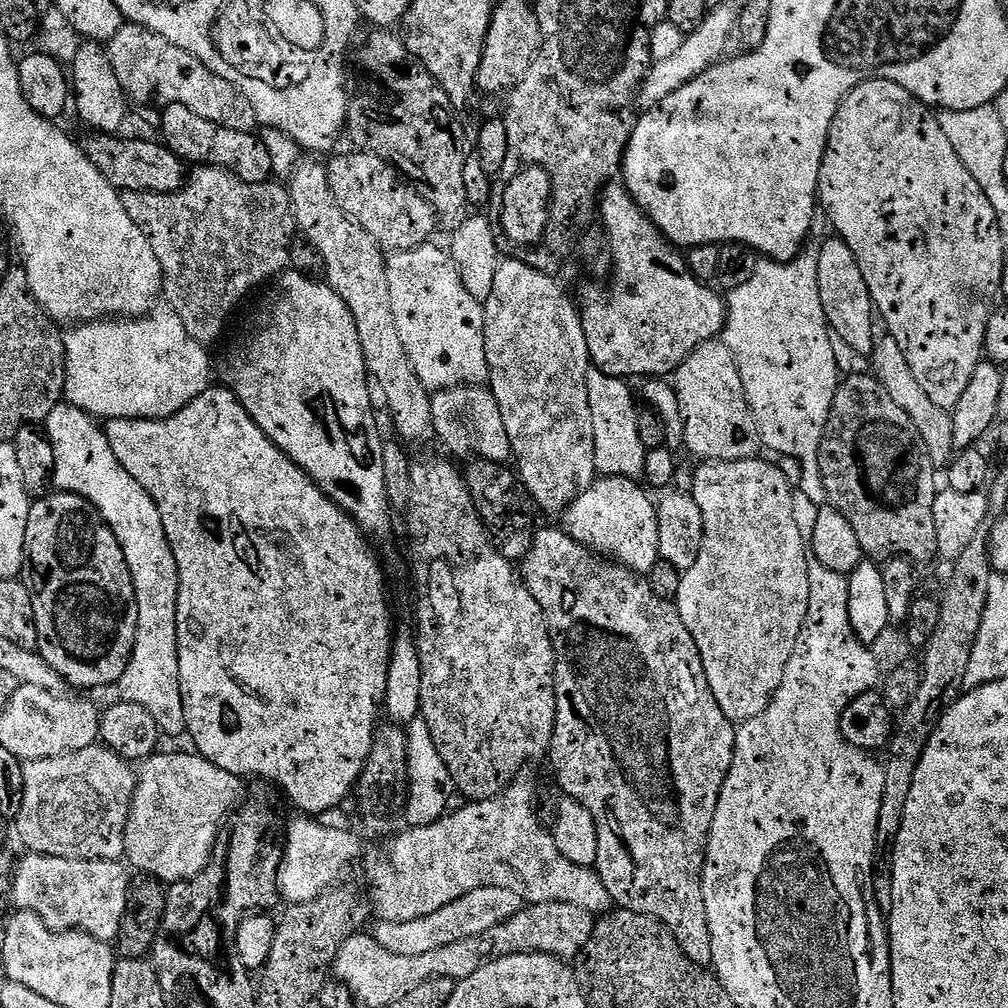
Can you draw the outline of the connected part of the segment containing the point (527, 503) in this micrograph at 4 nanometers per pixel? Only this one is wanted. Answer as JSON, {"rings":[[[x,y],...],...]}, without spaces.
{"rings":[[[475,458],[469,459],[467,464],[468,469],[465,467],[462,475],[493,546],[498,550],[498,554],[502,554],[502,558],[513,562],[523,561],[538,527],[538,509],[532,503],[532,495],[511,467]]]}

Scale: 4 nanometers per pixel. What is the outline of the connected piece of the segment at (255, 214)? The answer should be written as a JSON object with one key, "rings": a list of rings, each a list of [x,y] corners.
{"rings":[[[205,164],[193,167],[184,187],[177,192],[123,193],[126,214],[130,214],[130,218],[134,218],[136,225],[144,231],[164,271],[162,296],[165,301],[168,299],[167,307],[182,318],[186,334],[190,334],[190,338],[199,344],[212,346],[223,334],[232,311],[255,288],[263,289],[291,265],[288,263],[292,260],[292,235],[295,237],[298,229],[288,189],[283,183],[276,183],[242,182],[242,178],[224,168]]]}

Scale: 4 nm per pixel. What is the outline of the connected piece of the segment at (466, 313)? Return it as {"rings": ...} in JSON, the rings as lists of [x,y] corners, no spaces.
{"rings":[[[429,242],[421,244],[419,248],[411,248],[405,252],[393,252],[387,257],[386,278],[390,286],[390,310],[394,314],[394,322],[398,326],[398,334],[402,338],[402,346],[406,350],[406,358],[410,362],[410,366],[414,370],[414,374],[418,374],[418,378],[422,382],[422,386],[428,389],[429,393],[440,392],[443,388],[457,388],[458,386],[466,386],[467,384],[479,384],[481,386],[489,383],[488,363],[486,362],[486,342],[484,341],[484,306],[481,301],[476,300],[466,291],[466,286],[462,286],[462,278],[456,269],[456,263],[453,262],[451,255],[447,251],[444,252],[440,248],[435,248],[435,243]]]}

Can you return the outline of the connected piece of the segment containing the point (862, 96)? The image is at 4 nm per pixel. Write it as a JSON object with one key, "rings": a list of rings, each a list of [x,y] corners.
{"rings":[[[867,80],[852,89],[848,97],[840,103],[840,109],[834,114],[834,122],[830,126],[822,158],[818,204],[822,212],[828,215],[829,222],[836,227],[835,235],[844,240],[852,252],[886,252],[886,226],[890,226],[890,252],[902,252],[902,282],[874,282],[866,286],[871,299],[878,298],[882,292],[986,292],[993,297],[997,295],[1006,259],[1004,244],[1000,241],[1002,233],[996,224],[994,206],[990,206],[990,198],[982,194],[982,186],[974,182],[970,170],[962,166],[962,158],[954,154],[954,146],[950,146],[946,134],[942,134],[937,113],[906,90],[902,90],[902,86],[889,80]]]}

